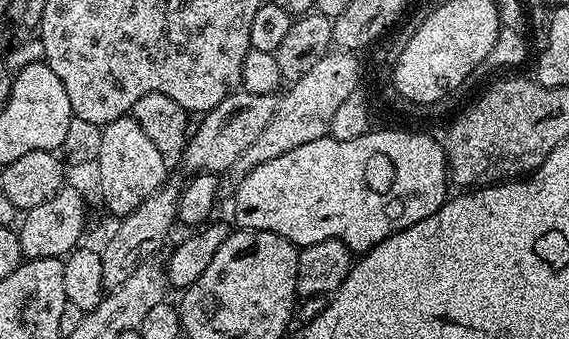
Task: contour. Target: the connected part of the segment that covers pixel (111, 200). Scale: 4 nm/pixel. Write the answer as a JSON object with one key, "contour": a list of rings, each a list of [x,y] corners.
{"contour":[[[133,117],[117,119],[102,128],[96,166],[98,166],[98,187],[102,190],[102,199],[115,217],[132,213],[136,205],[143,203],[153,191],[167,182],[167,160],[163,159],[160,149],[152,145],[148,133],[144,133],[144,129]]]}

